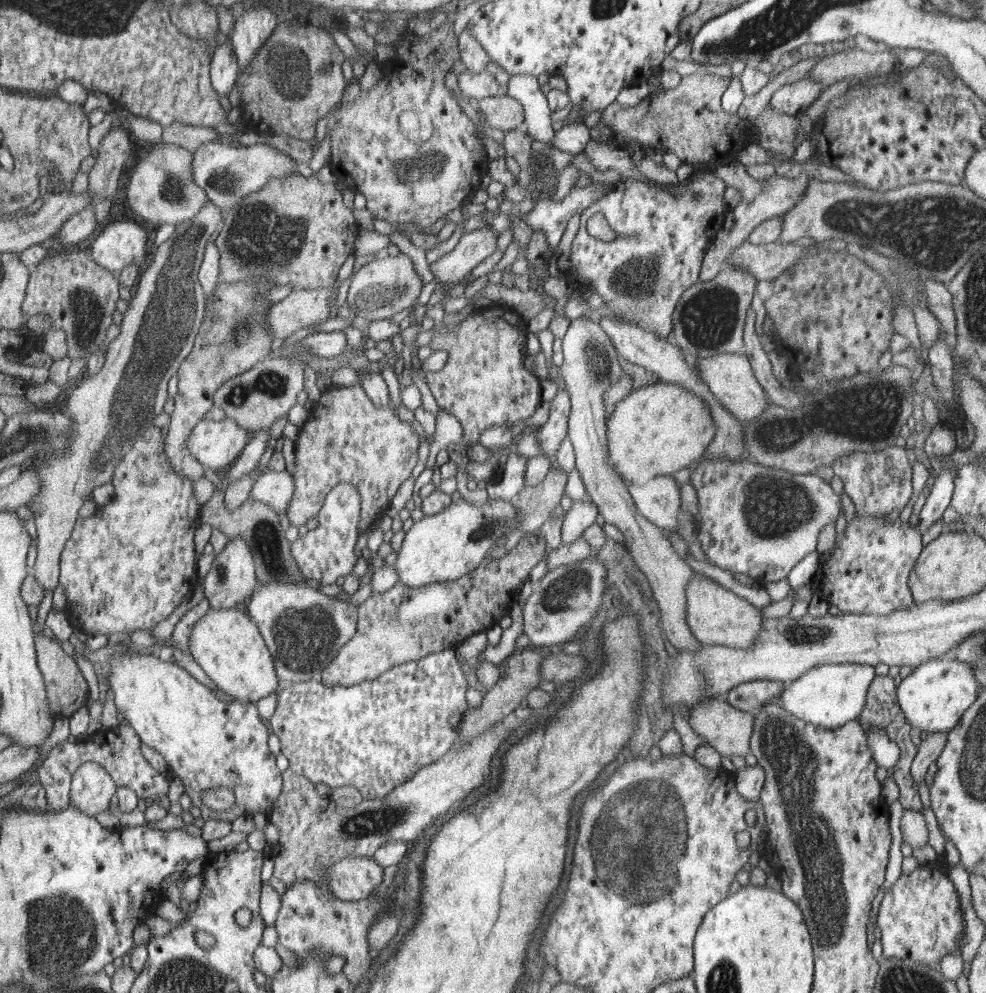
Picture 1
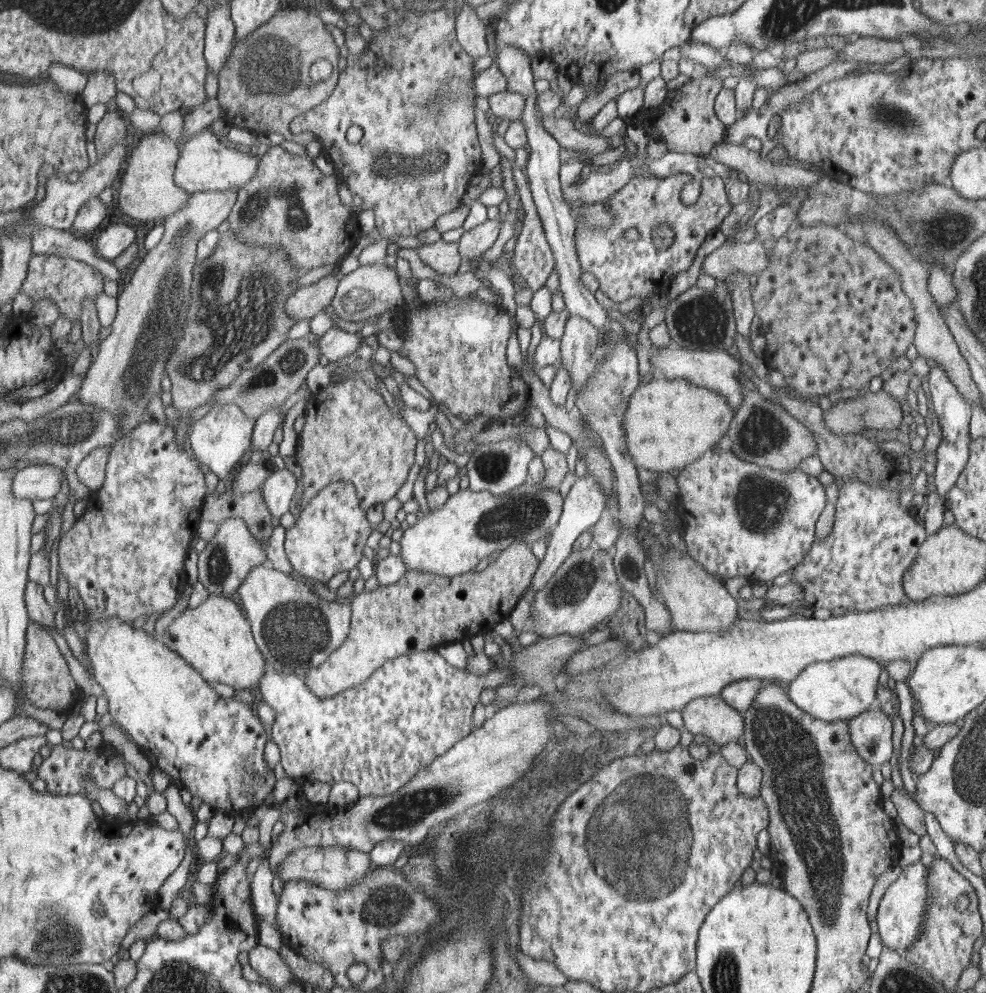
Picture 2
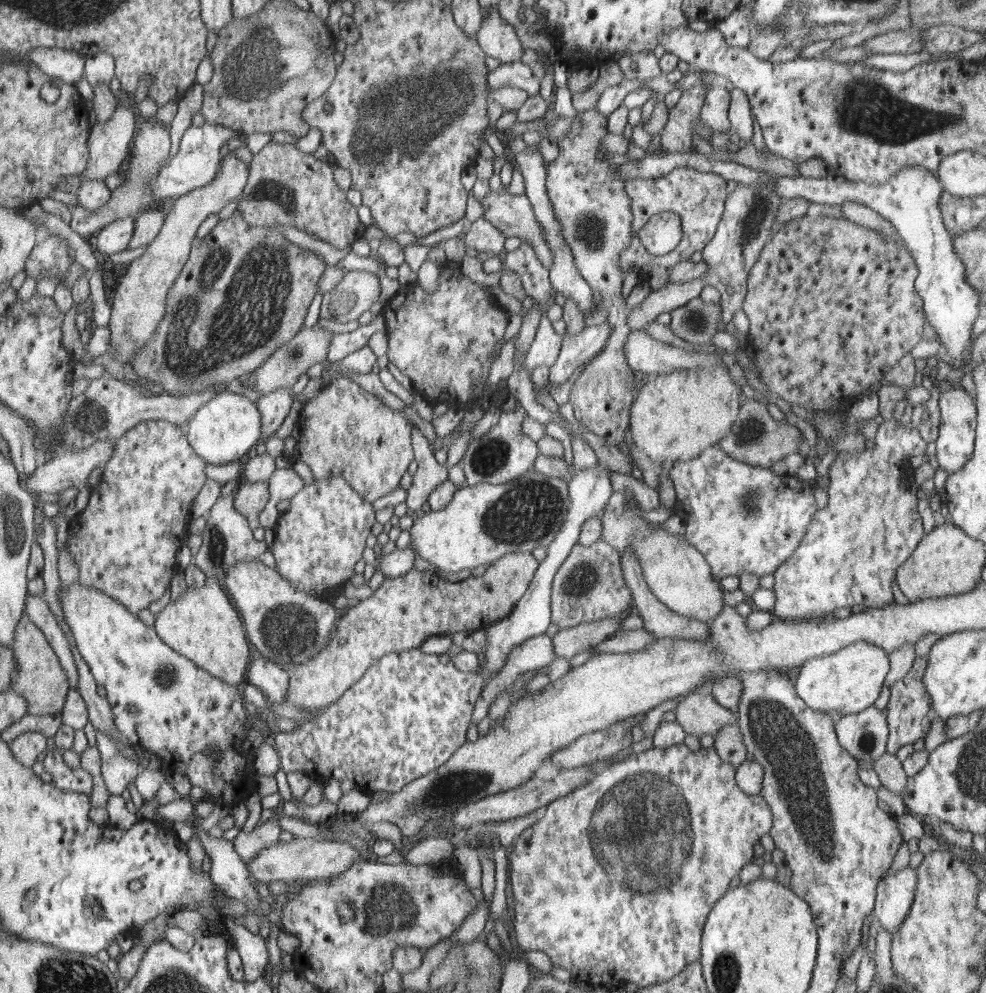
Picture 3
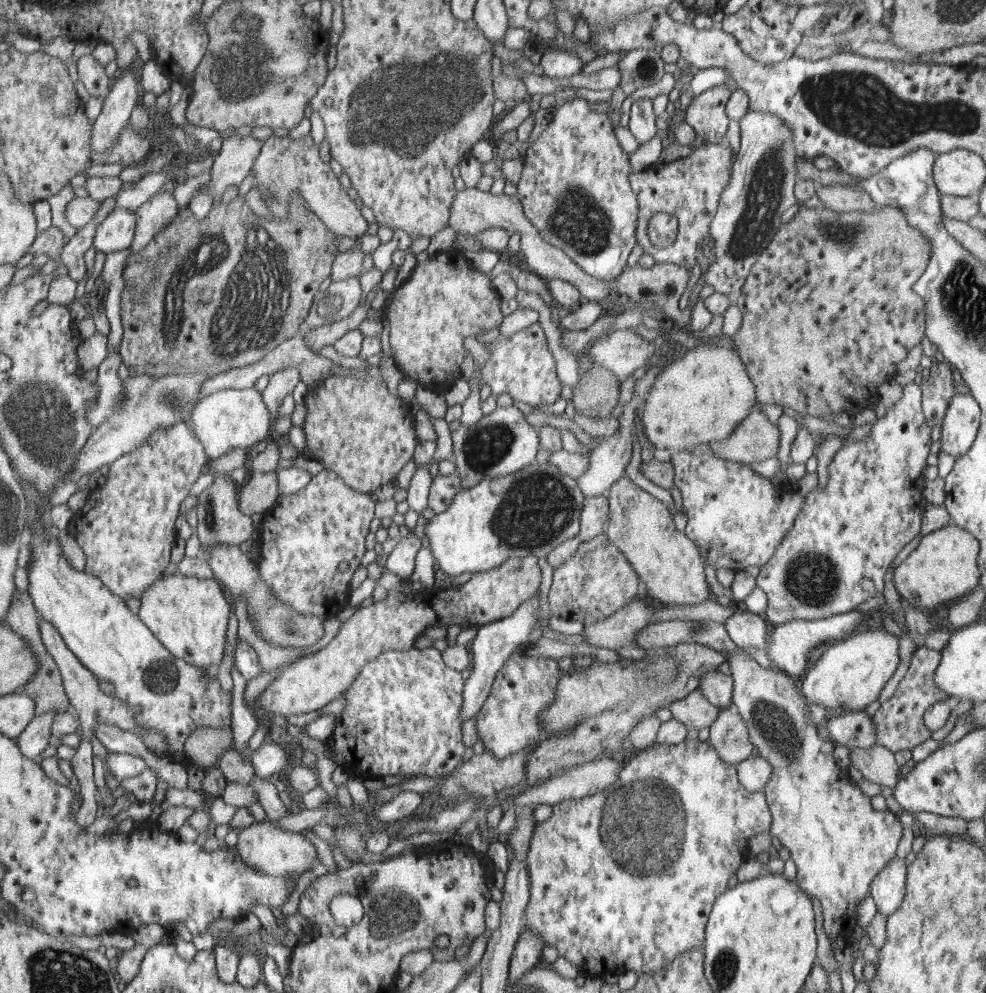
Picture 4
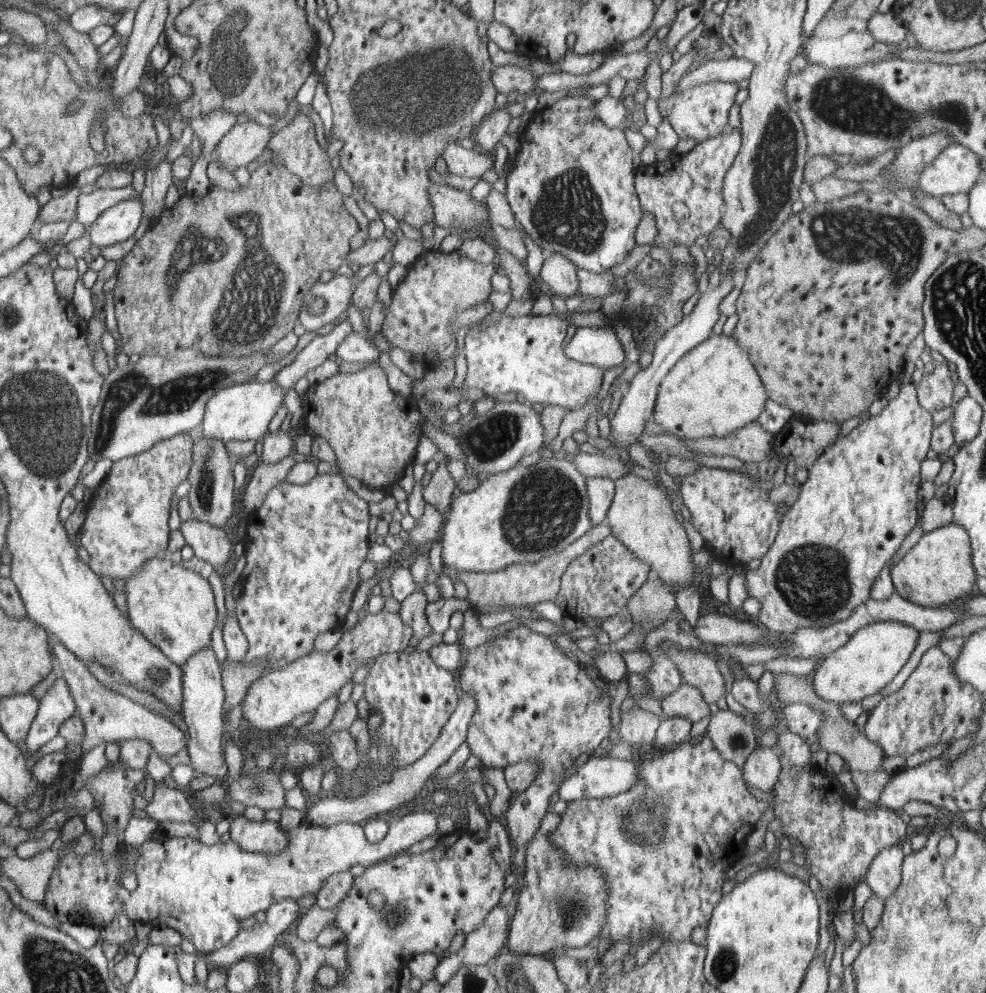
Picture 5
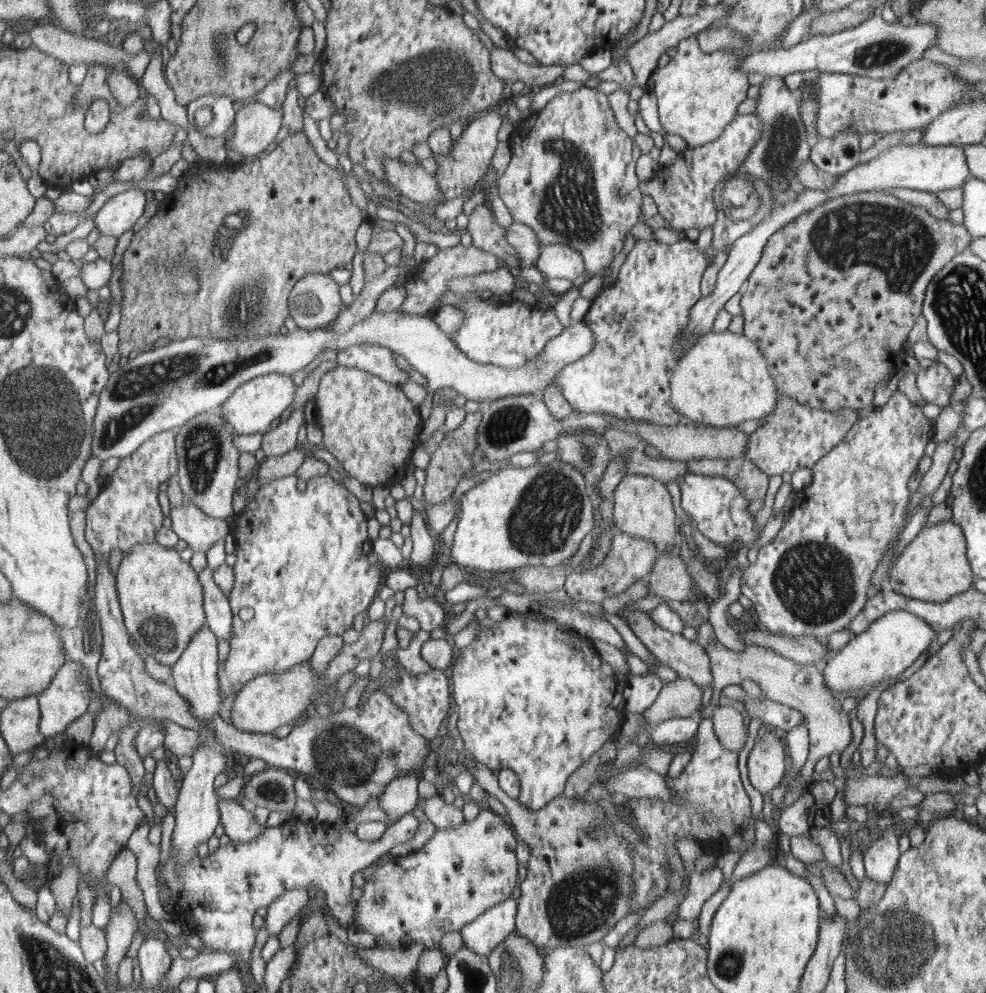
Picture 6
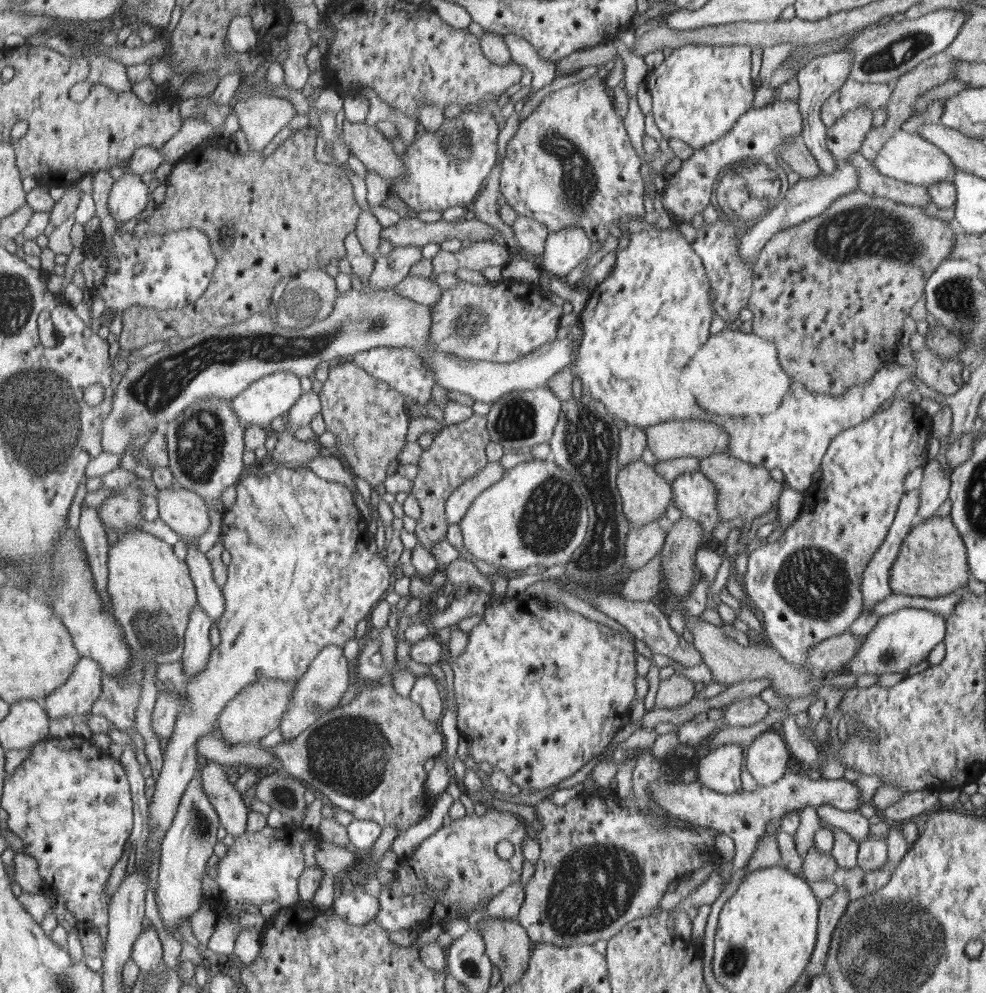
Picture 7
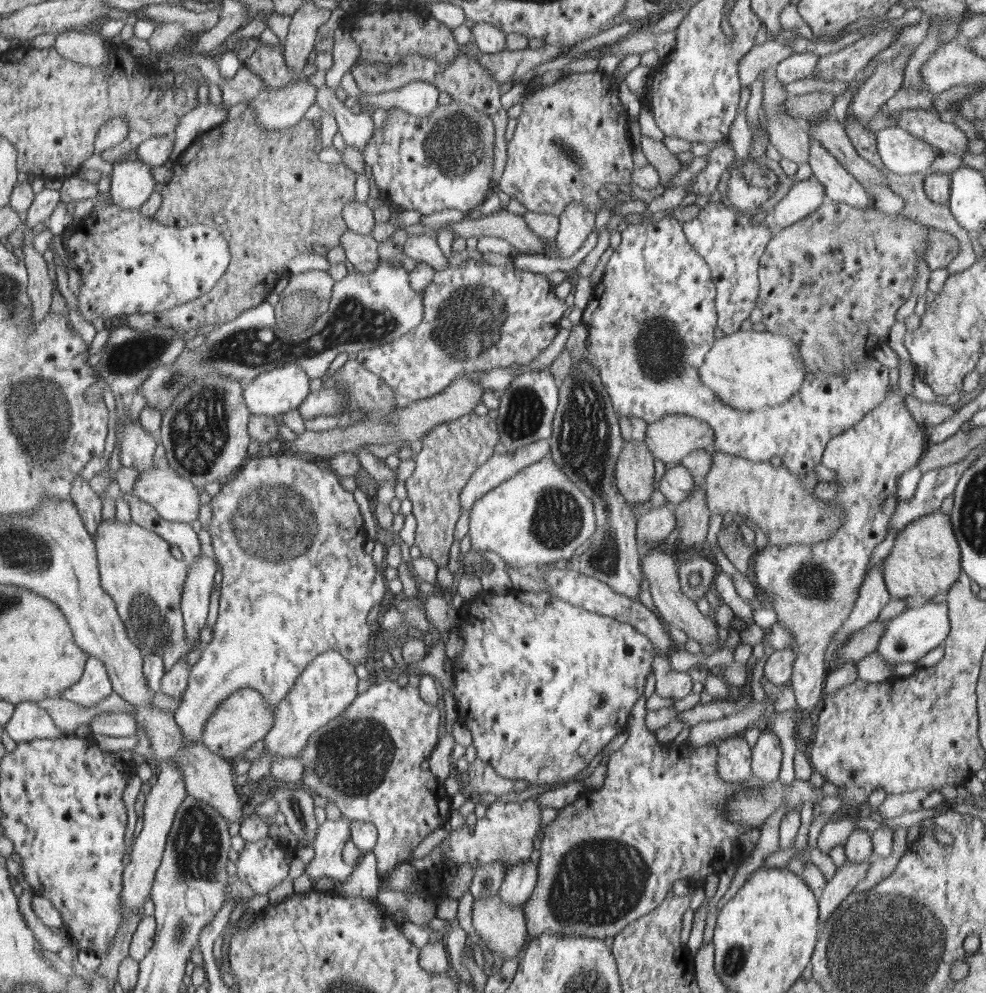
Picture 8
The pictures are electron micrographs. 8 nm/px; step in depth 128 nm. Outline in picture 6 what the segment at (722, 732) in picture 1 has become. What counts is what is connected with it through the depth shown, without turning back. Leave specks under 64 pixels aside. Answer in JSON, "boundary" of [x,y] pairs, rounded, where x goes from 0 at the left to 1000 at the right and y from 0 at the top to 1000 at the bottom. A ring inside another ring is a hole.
{"boundary":[[[689,682],[685,686],[674,687],[663,709],[657,713],[657,716],[651,718],[651,721],[655,722],[655,727],[662,734],[681,723],[705,722],[704,718],[711,713],[712,696],[712,693],[699,683]]]}

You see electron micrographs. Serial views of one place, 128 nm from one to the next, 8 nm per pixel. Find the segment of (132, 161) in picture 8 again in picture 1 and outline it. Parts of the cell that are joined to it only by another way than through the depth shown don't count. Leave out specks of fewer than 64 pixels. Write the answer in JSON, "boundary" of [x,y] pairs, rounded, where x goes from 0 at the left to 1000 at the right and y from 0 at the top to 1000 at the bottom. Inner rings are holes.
{"boundary":[[[136,224],[112,226],[95,244],[93,255],[97,264],[120,278],[130,267],[144,270],[148,266],[150,236]]]}

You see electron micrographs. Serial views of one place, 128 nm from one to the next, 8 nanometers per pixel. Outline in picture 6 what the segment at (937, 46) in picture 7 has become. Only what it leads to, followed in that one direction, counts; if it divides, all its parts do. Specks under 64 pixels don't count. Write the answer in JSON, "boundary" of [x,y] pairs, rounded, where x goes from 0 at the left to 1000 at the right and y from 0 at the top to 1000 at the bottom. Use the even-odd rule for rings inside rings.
{"boundary":[[[892,11],[870,26],[855,31],[835,37],[820,36],[809,45],[798,49],[769,50],[752,60],[749,70],[758,75],[767,73],[776,78],[795,79],[804,73],[836,73],[904,80],[921,64],[935,59],[937,50],[951,44],[950,26],[946,22],[930,23],[927,26],[915,25],[913,22],[901,23],[895,19]]]}

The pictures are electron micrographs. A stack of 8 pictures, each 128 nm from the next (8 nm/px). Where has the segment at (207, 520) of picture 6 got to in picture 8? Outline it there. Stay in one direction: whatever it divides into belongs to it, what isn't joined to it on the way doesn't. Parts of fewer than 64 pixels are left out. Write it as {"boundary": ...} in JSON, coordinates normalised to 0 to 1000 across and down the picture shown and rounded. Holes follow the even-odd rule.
{"boundary":[[[156,469],[150,475],[142,476],[133,496],[137,498],[138,504],[154,509],[164,523],[193,529],[201,522],[201,514],[203,514],[203,499],[197,488],[194,483],[183,479],[173,470],[166,473],[166,471]]]}

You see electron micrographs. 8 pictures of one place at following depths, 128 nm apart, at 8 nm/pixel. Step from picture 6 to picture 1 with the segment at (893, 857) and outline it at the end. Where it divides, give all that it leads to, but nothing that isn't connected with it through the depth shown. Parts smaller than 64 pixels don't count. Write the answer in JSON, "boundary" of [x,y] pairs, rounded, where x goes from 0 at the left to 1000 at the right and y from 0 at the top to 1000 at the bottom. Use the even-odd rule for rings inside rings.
{"boundary":[[[931,871],[925,879],[915,879],[897,899],[889,920],[889,933],[895,941],[895,966],[913,965],[916,969],[951,975],[959,961],[973,959],[970,953],[977,945],[980,932],[973,913],[970,894],[955,876]]]}

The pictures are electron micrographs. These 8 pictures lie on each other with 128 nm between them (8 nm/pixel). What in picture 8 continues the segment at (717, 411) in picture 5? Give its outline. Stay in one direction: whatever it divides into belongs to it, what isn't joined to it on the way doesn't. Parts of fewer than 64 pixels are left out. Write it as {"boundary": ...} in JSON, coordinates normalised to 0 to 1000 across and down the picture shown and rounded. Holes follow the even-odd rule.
{"boundary":[[[751,331],[741,337],[727,340],[713,368],[711,381],[714,389],[721,391],[740,411],[759,415],[797,405],[810,393],[813,381],[819,376],[808,359],[808,350],[802,340],[764,331]]]}

